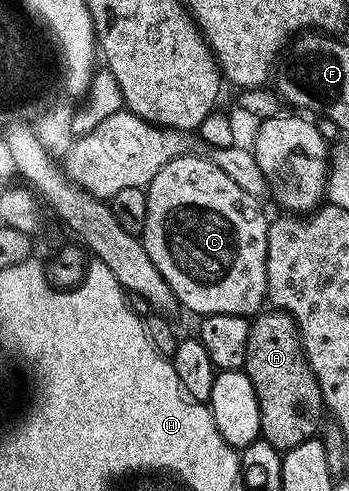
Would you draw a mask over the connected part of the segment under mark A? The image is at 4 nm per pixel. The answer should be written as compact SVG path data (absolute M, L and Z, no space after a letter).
M263 310L251 320L242 371L246 372L249 382L253 382L257 394L262 439L270 442L279 453L287 453L318 433L315 431L323 416L325 420L323 395L307 361L297 322L288 312Z

